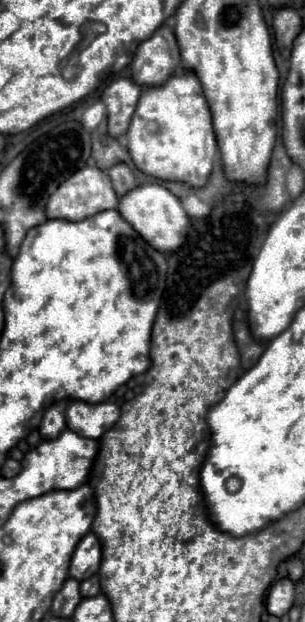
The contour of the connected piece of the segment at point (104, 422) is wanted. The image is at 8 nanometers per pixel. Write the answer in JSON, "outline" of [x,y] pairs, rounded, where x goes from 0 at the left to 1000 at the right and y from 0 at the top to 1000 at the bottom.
{"outline":[[[239,643],[213,662],[220,688],[279,704],[325,704],[390,675],[390,653],[364,646],[292,650]]]}

